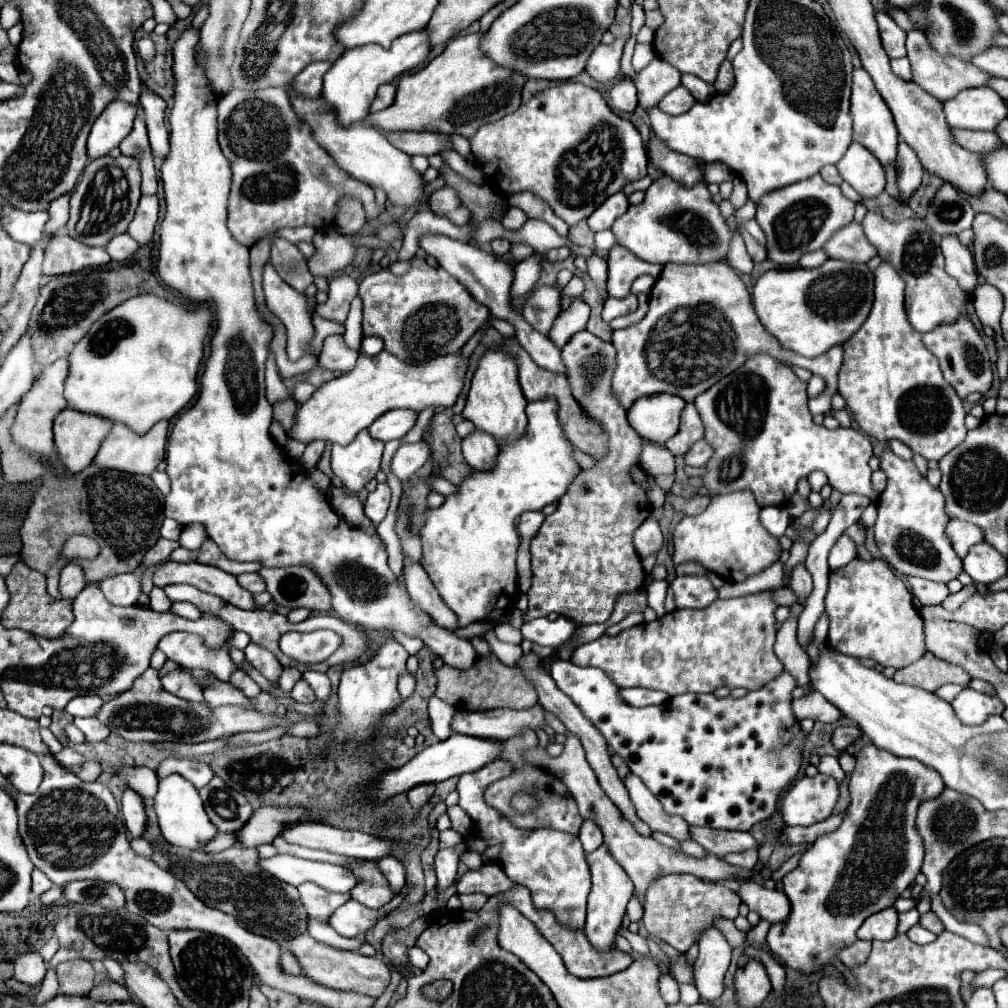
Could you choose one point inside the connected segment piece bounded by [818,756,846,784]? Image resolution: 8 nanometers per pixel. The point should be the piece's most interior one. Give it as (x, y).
(829, 766)

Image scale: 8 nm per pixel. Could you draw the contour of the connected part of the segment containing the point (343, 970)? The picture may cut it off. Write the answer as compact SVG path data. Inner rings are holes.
M300 934L288 942L282 942L282 948L288 948L296 954L296 958L302 964L302 970L308 978L312 978L318 984L336 988L336 990L352 990L352 992L362 992L368 996L378 998L386 986L390 984L390 970L380 958L368 958L356 952L346 952L346 950L336 950L328 944L316 942L308 934Z

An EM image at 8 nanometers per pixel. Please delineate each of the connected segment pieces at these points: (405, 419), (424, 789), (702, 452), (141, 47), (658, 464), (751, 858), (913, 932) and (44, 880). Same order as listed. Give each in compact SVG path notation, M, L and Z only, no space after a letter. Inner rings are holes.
M390 410L388 414L376 418L372 426L368 426L368 434L382 442L400 440L416 424L416 416L418 412L414 410Z
M421 784L408 792L408 802L412 808L422 808L424 804L428 804L428 800L435 793L435 784Z
M700 440L696 442L696 446L692 446L692 450L688 450L688 454L684 456L684 462L688 466L704 466L710 456L712 456L712 448L704 440Z
M146 37L141 39L138 42L138 54L141 59L148 63L155 55L155 46L154 42L150 39L150 37Z
M646 442L646 446L642 446L640 466L642 466L650 476L672 474L672 472L674 472L674 456L672 456L664 446L656 446L656 444Z
M746 850L746 852L740 852L740 854L728 854L728 856L724 856L724 860L732 866L754 870L756 864L758 864L758 854L756 854L756 850Z
M916 924L916 926L910 928L910 940L916 942L916 944L928 944L928 942L936 940L936 934L932 934L926 928L922 928L920 924Z
M34 868L34 872L32 872L32 892L34 892L34 896L40 896L40 894L46 892L50 886L52 886L52 882L48 880L48 876Z

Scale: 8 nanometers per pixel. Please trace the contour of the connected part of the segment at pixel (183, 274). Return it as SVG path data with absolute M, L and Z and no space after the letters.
M188 28L186 32L180 34L180 38L174 42L172 46L172 56L174 56L174 64L172 64L172 76L174 76L174 106L170 110L170 154L164 160L160 174L162 174L162 186L164 186L164 198L166 198L166 216L160 224L160 258L158 258L158 276L162 278L162 282L174 290L178 290L184 298L188 298L194 304L212 304L212 312L214 312L214 320L216 320L216 330L210 338L210 356L206 360L202 378L200 378L200 392L198 398L194 402L194 406L186 412L182 412L182 416L174 422L168 444L166 444L166 474L170 476L172 482L172 490L166 496L166 504L164 504L164 514L172 520L176 520L180 526L188 526L188 524L204 524L208 536L220 546L220 550L238 562L252 562L258 560L268 568L276 568L276 566L296 566L296 564L306 564L312 566L316 570L316 574L326 582L330 594L332 594L332 608L336 610L336 614L340 614L342 620L348 622L358 622L364 624L368 628L374 630L402 630L404 634L410 636L418 636L424 640L424 646L438 658L442 658L442 662L446 666L458 668L458 670L468 670L474 666L476 662L476 650L472 646L470 640L462 640L458 636L454 636L450 630L436 626L422 610L418 610L418 606L414 606L410 602L410 596L406 594L406 590L402 588L402 584L398 582L398 578L392 574L392 570L386 564L386 550L384 544L380 540L380 536L368 536L358 528L352 528L346 520L342 520L330 506L326 496L322 496L310 482L308 474L302 470L302 466L296 460L288 460L282 456L280 448L272 442L270 438L270 422L272 422L272 404L266 400L264 396L264 362L268 356L268 342L272 340L272 328L270 324L264 322L264 318L260 316L258 308L256 308L256 300L254 300L254 288L252 288L252 276L250 276L250 256L248 256L248 248L240 246L230 230L226 228L226 206L228 206L228 194L230 194L230 184L232 184L232 172L230 172L230 162L228 158L222 154L220 144L218 144L218 122L216 122L216 106L208 106L208 82L204 82L204 70L200 70L200 66L196 66L196 54L192 54L192 50L196 50L196 42L200 42L200 28Z

